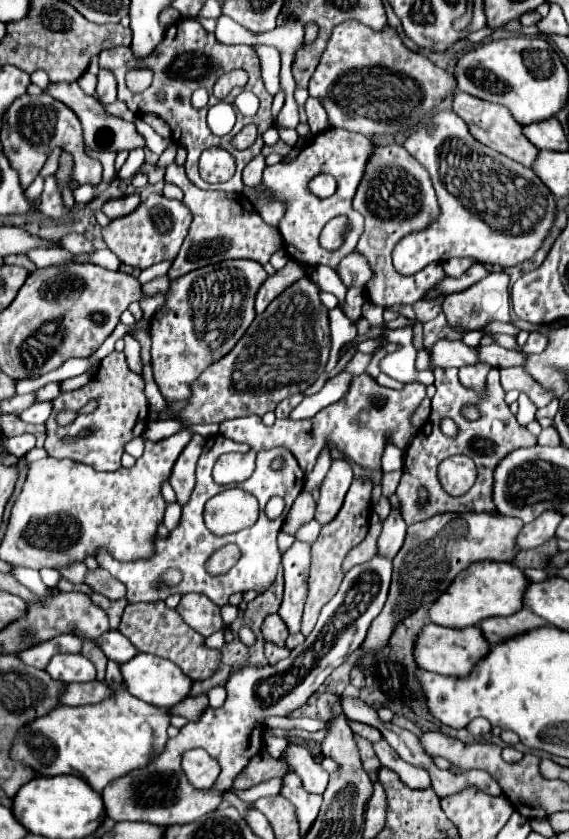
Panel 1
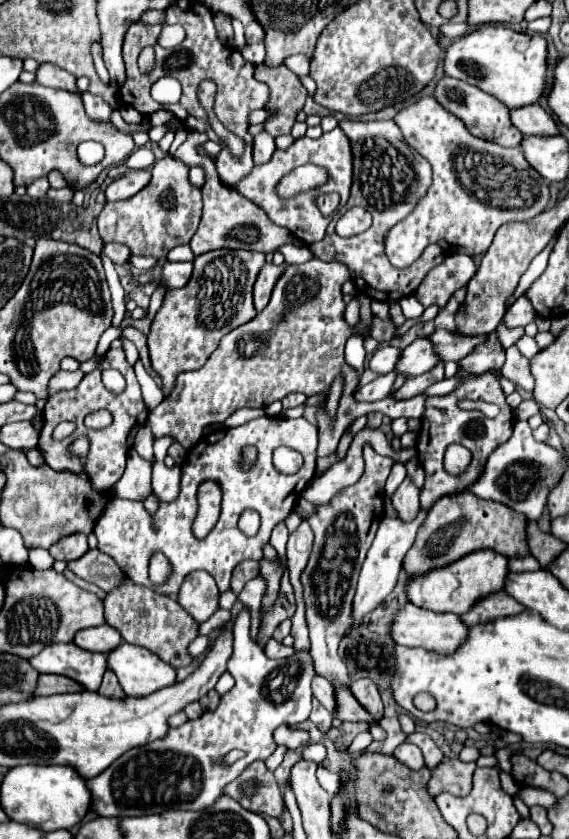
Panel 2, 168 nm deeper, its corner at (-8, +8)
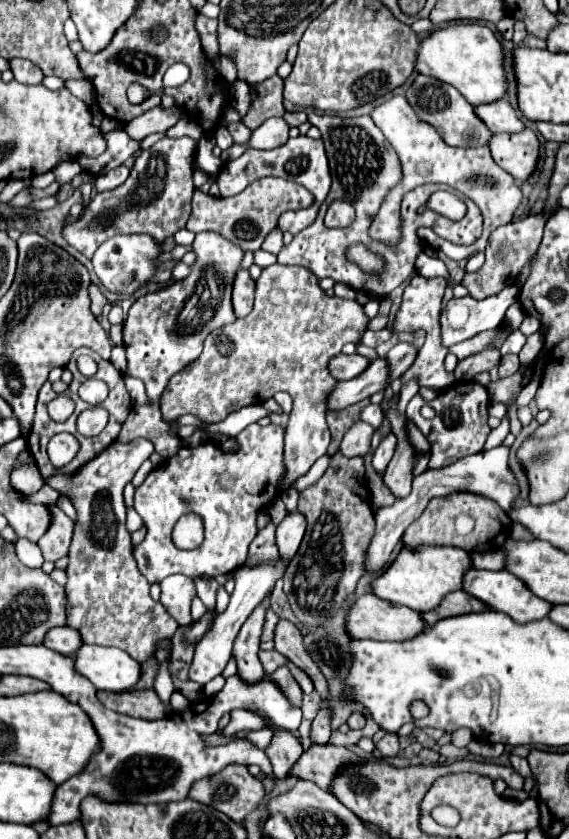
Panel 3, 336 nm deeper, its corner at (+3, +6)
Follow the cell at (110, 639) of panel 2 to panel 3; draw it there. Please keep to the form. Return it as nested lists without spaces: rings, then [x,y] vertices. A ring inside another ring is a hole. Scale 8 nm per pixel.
[[[54,627],[50,629],[44,639],[42,645],[60,653],[60,655],[72,655],[74,649],[78,649],[82,645],[80,637],[76,637],[76,629],[68,629],[68,627]]]

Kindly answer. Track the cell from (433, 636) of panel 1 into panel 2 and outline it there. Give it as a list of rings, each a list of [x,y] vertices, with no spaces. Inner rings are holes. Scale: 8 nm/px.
[[[407,605],[393,623],[393,639],[397,645],[405,647],[425,647],[427,651],[435,651],[439,655],[453,655],[465,641],[469,633],[469,625],[463,623],[463,619],[455,613],[433,613],[427,609],[419,609],[415,605]]]

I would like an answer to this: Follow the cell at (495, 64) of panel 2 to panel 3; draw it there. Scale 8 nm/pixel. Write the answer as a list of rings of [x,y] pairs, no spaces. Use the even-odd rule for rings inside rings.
[[[454,23],[432,31],[420,41],[414,69],[456,87],[470,101],[470,105],[480,105],[506,97],[508,83],[502,71],[502,61],[502,47],[488,27],[480,23]]]

